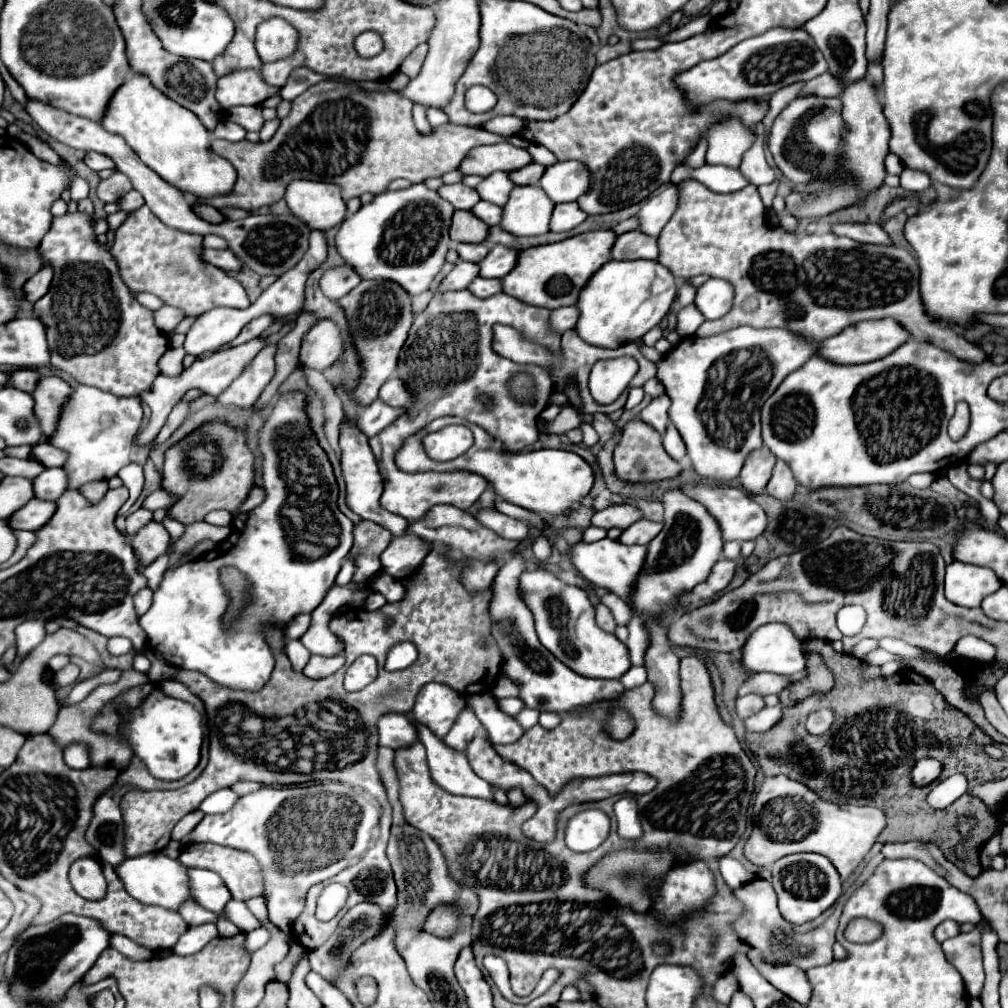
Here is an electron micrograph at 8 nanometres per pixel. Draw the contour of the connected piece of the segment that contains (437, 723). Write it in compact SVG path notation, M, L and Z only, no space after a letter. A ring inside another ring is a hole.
M429 683L423 685L417 693L413 717L417 719L417 723L427 725L433 731L433 735L443 739L463 707L465 697L461 693L441 683Z

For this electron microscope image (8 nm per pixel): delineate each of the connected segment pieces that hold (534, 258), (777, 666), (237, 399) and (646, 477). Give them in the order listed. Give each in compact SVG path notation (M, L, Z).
M589 231L589 233L569 237L561 243L539 245L539 247L529 247L525 251L519 251L517 265L505 279L501 279L503 291L509 293L511 297L517 297L519 301L525 301L537 307L547 307L547 309L575 305L579 291L587 283L587 279L603 263L611 259L613 243L615 243L615 233Z
M763 625L749 635L749 641L745 641L741 665L753 673L795 675L805 669L803 643L787 625Z
M267 345L255 359L243 369L243 373L217 397L221 405L233 405L239 409L251 409L259 399L265 385L275 375L275 349L277 345Z
M631 419L623 427L621 441L617 443L613 453L613 463L615 463L615 475L621 481L629 483L651 483L651 481L673 479L683 471L683 467L665 453L661 443L661 433L657 433L651 425L645 425L641 419Z

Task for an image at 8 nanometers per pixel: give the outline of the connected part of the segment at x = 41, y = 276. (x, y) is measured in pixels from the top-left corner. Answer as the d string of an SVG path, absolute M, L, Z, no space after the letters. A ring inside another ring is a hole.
M43 267L39 273L35 273L25 285L23 285L23 293L25 293L25 299L29 303L35 303L39 301L47 289L49 289L49 283L51 283L51 277L53 277L53 271L49 267Z

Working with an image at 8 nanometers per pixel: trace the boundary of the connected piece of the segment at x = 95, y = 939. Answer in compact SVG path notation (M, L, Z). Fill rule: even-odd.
M61 915L57 921L25 929L15 945L9 949L9 957L3 971L3 981L9 983L11 995L27 1005L29 1001L57 1001L65 989L81 981L93 967L97 957L109 947L109 933L101 929L95 919L79 915Z

